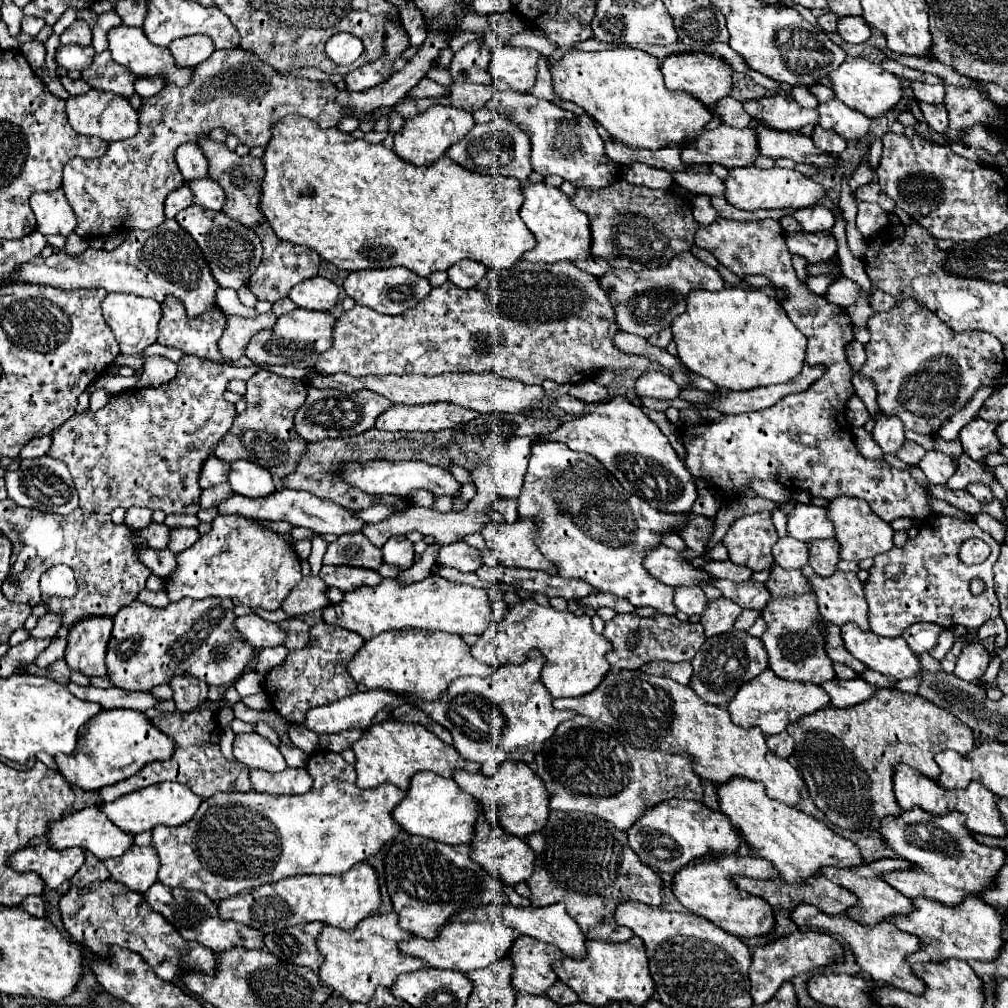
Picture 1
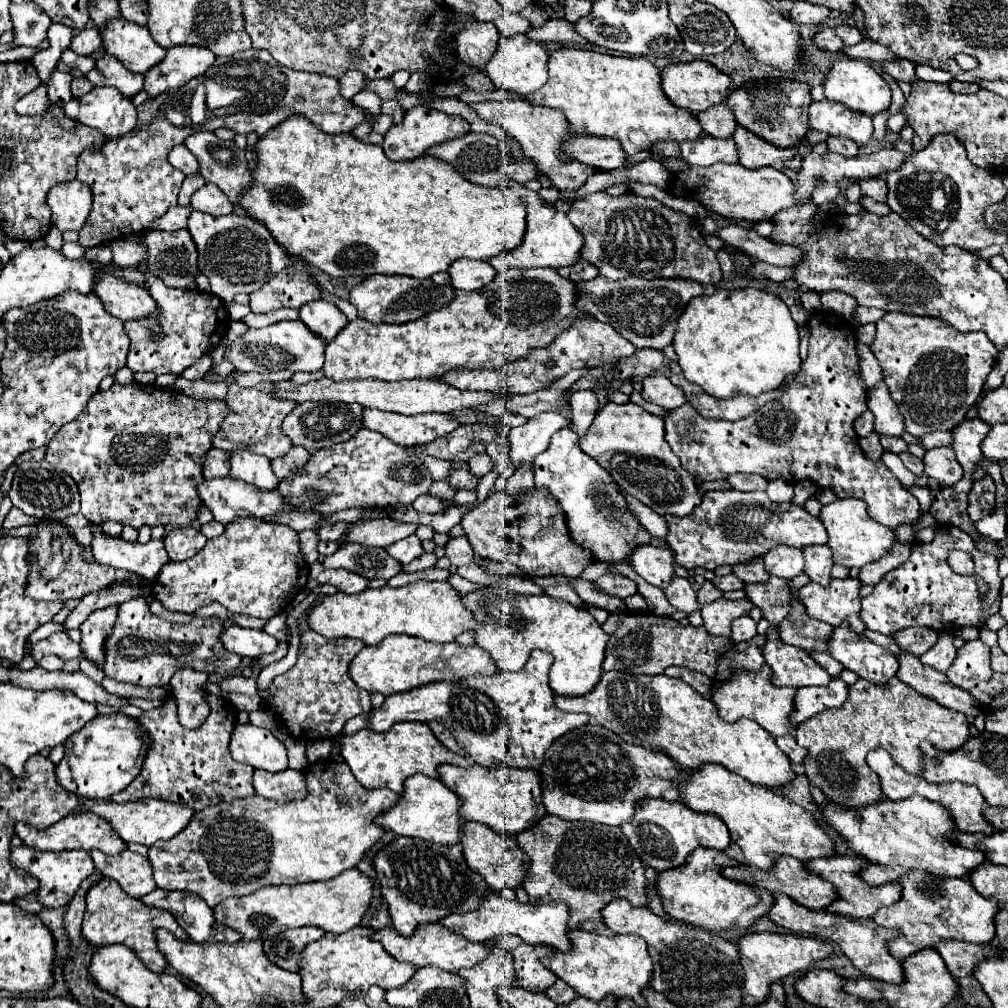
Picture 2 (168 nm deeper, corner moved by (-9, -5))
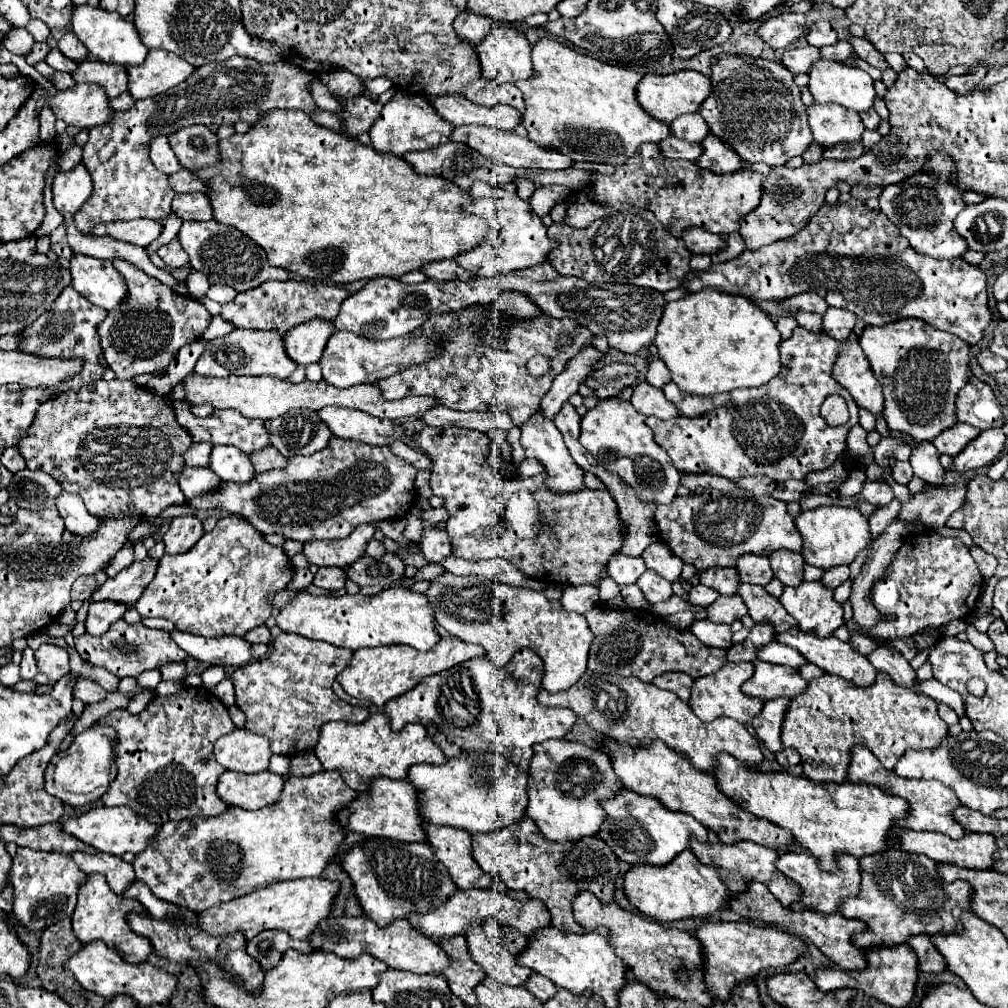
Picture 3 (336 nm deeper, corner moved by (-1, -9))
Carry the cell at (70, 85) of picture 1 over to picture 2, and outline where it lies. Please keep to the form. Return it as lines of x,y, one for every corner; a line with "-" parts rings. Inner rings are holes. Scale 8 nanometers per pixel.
73,78
73,84
71,84
71,92
75,98
81,98
83,94
87,94
91,90
91,82
87,82
87,78

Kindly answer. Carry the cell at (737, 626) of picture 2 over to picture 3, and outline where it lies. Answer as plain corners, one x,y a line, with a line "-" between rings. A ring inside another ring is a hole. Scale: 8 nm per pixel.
697,620
689,628
703,644
713,648
731,648
733,644
733,630
727,624
713,624
709,620

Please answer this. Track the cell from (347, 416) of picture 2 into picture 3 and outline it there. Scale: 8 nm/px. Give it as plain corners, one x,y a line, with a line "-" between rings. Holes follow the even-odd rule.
303,408
289,410
275,420
267,420
265,428
271,432
271,446
287,458
323,450
333,438
331,430
323,426
319,414

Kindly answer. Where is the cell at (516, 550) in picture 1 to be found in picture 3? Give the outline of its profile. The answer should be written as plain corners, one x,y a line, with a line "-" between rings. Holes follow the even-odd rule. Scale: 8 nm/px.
423,428
413,436
413,442
433,460
431,490
445,500
443,506
449,510
447,534
457,558
505,558
529,578
541,578
561,586
579,586
595,584
609,562
609,556
621,546
621,520
609,490
585,488
571,494
553,494
543,486
543,474
533,478
503,478
497,470
485,466
489,448
487,434
467,428

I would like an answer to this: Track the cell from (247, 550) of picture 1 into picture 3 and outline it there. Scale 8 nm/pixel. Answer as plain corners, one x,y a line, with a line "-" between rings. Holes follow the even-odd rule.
227,516
227,518
221,518
211,532
203,534
203,538
187,554
179,554
179,556
165,554
159,560
155,578
145,588
135,608
143,618
149,618
149,616
167,618
177,626
177,630
183,630
189,634
243,636
255,626
265,624
265,620
271,616
271,610
273,610
271,596
289,584
293,572
295,570
291,566
291,560
281,546
273,546
265,542
265,538
247,520
237,516

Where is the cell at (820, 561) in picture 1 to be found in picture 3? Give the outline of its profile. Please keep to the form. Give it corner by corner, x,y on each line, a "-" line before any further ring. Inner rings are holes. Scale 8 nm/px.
777,550
771,556
771,568
775,570
775,578
779,578
785,586
799,586
803,582
803,556
799,552

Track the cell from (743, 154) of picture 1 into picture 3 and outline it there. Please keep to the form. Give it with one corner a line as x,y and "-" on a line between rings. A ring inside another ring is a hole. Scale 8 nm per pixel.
669,136
669,138
661,140
659,146
661,146
661,152
667,158
673,158
673,160
695,162
695,158
699,158
699,154
703,154
701,144
689,144
689,142
683,142
681,138
675,138
675,136

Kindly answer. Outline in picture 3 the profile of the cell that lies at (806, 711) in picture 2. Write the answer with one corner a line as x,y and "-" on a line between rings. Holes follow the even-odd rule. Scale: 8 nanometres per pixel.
773,698
771,702
765,702
763,712
759,716
755,716
755,720
753,720
757,738
763,740
767,750
771,750
771,752
783,750
783,748
779,748
779,734
781,734
785,710
789,704
791,704
789,698

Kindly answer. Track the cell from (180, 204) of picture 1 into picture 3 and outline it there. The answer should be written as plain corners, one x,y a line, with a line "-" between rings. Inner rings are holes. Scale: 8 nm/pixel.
129,220
129,222
109,222
103,226
95,226
93,234
95,236
113,236
117,240
125,240
137,246
149,246
153,240
157,240
163,232
163,226
159,226
157,220

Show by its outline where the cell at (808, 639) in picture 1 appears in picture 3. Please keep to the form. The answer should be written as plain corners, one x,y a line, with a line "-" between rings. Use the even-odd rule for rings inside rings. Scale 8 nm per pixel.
755,660
755,674
741,686
741,690
749,696
773,700
779,696
795,698
807,690
807,680
801,678
801,674
795,668
771,664
771,662
759,662

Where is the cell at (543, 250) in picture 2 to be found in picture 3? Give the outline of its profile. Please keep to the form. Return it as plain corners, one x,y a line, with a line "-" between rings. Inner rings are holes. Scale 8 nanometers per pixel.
475,182
469,192
473,198
469,210
477,216
483,216
491,226
491,238
487,234
487,240
481,246
455,258
459,266
473,272
475,276
491,278
495,274
513,274
515,270
543,264
547,262
547,254
555,250
555,246
559,246
547,236
547,228
543,226
541,218
531,210
529,202
521,200
517,194
505,192
503,188
493,188
487,182

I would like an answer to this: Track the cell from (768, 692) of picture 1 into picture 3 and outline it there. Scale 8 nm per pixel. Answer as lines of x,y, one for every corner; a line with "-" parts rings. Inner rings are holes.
727,662
715,674
697,678
693,688
691,688
691,700
689,700
693,712
703,722
711,722
711,720
715,720
719,716
731,716
731,718
735,718
741,724
749,724
755,718
755,714
759,714
759,710
765,704
763,700
751,698
751,696
743,694
743,690
741,690
741,684
747,682
751,678
751,674
755,672
753,668
755,668
753,662

